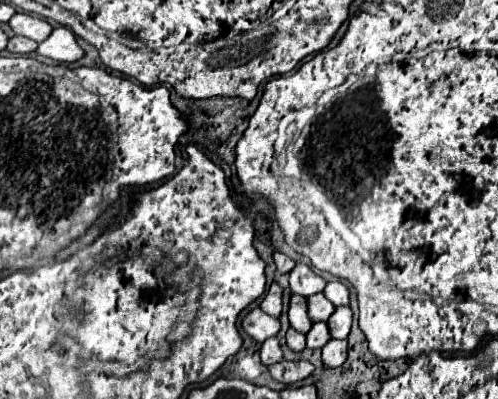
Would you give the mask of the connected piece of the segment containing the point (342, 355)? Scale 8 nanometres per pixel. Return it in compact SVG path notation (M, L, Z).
M330 340L322 348L322 360L330 368L338 368L346 362L348 358L348 342L346 340Z

